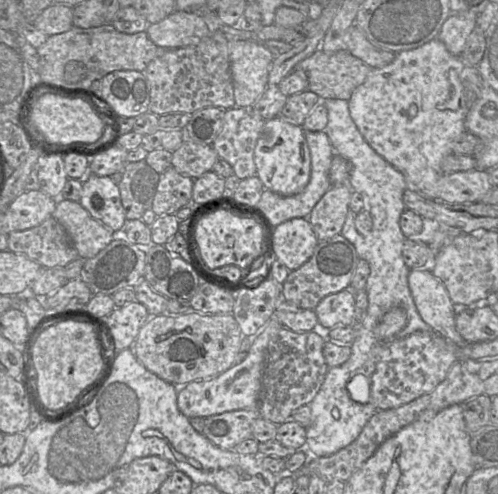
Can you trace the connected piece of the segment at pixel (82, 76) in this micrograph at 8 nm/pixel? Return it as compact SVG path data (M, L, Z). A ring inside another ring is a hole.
M104 23L101 26L86 29L72 27L64 33L49 36L46 42L37 48L40 61L40 81L64 89L84 90L89 88L93 81L100 80L114 71L136 70L142 72L153 59L162 55L166 50L170 49L155 45L145 31L126 34L117 31L111 23Z

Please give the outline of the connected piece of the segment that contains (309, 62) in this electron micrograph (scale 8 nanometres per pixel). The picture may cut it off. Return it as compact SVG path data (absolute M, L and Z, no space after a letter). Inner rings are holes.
M346 48L327 53L317 49L296 65L308 77L308 90L321 99L349 100L372 68Z

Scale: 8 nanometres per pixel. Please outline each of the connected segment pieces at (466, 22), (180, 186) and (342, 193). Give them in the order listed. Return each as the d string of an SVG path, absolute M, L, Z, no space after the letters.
M469 12L451 13L443 23L437 38L452 55L460 56L468 36L476 28L477 15Z
M173 167L159 174L151 209L157 216L176 214L181 208L194 204L192 191L194 180L180 174Z
M332 185L313 207L306 219L318 242L340 234L349 211L351 193L348 185Z

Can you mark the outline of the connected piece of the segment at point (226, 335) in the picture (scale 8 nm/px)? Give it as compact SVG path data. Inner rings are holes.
M232 314L159 315L142 326L130 348L137 360L159 378L171 384L187 384L212 378L234 366L244 337Z

